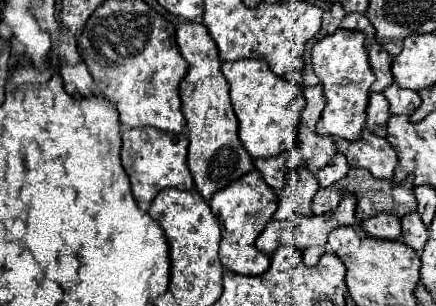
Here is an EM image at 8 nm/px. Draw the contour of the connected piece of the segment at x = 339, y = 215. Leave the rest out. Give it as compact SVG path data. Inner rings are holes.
M346 194L338 208L328 212L328 214L320 214L320 216L292 216L284 222L276 222L276 220L270 220L268 226L264 228L264 232L256 238L256 248L262 252L262 254L272 254L278 246L284 246L284 244L290 244L290 246L296 246L298 250L304 252L304 262L308 266L314 266L318 262L318 258L326 252L326 238L328 234L338 228L338 226L348 226L348 224L354 224L356 218L354 218L354 208L356 208L356 198L352 194Z

